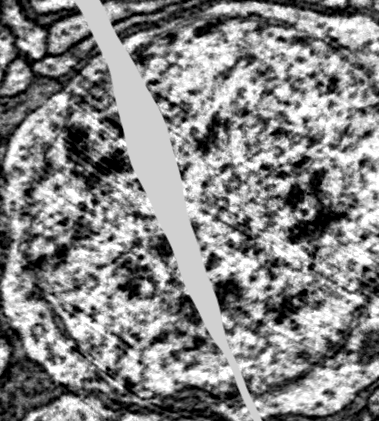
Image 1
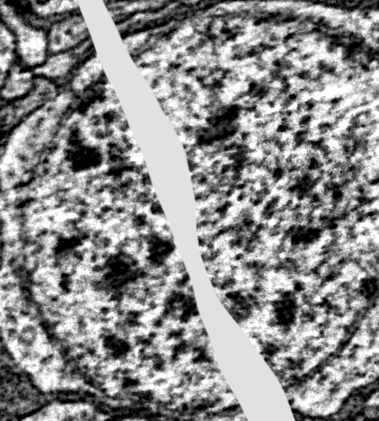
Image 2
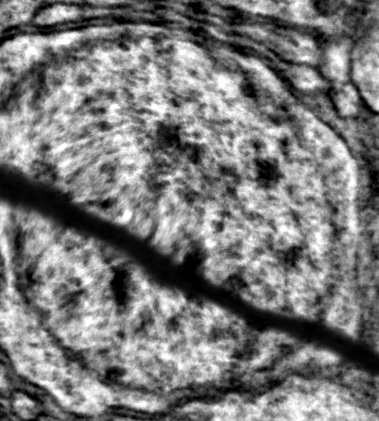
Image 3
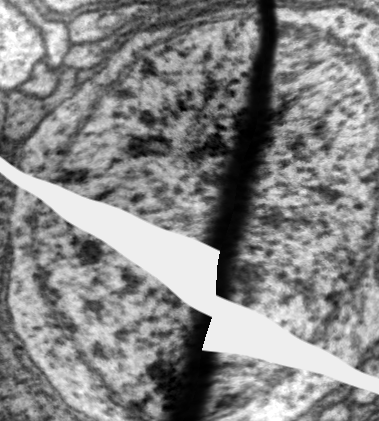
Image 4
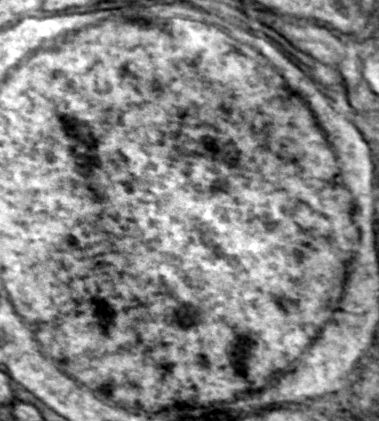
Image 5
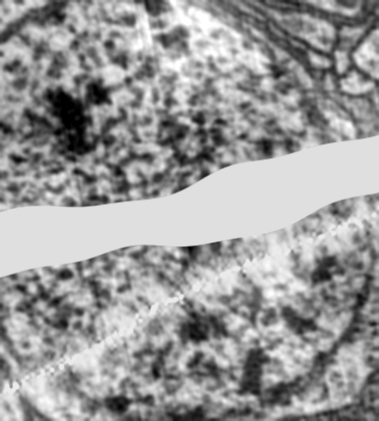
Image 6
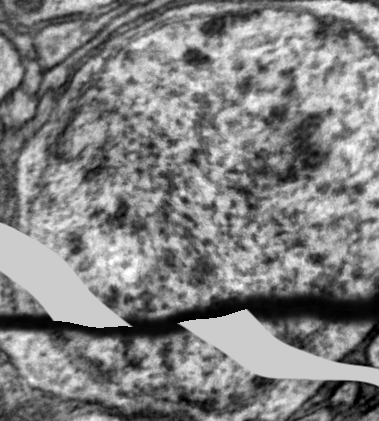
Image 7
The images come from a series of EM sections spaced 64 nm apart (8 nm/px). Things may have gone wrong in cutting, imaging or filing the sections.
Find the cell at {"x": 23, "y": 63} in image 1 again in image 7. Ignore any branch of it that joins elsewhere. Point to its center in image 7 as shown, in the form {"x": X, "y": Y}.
{"x": 17, "y": 110}

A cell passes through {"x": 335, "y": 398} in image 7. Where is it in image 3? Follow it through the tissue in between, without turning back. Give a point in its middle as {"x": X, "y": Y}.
{"x": 27, "y": 409}

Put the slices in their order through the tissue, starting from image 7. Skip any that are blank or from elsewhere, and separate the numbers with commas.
7, 6, 5, 4, 3, 2, 1

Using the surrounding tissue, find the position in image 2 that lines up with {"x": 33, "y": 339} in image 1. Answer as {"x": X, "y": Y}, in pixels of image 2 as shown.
{"x": 23, "y": 343}

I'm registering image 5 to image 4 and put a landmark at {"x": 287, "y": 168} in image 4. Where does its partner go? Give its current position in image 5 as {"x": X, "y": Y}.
{"x": 56, "y": 188}

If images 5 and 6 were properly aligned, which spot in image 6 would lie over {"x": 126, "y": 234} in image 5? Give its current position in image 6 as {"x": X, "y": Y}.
{"x": 120, "y": 260}

